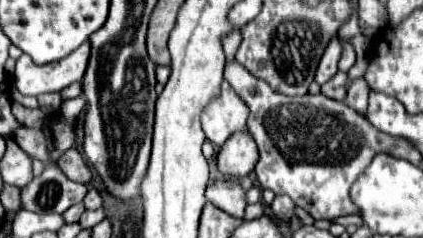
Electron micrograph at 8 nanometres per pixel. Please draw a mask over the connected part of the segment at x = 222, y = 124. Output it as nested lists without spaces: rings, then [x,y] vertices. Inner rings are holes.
[[[223,82],[221,96],[203,112],[203,132],[215,146],[223,146],[231,134],[247,130],[247,116],[247,104],[237,96],[229,82]]]

